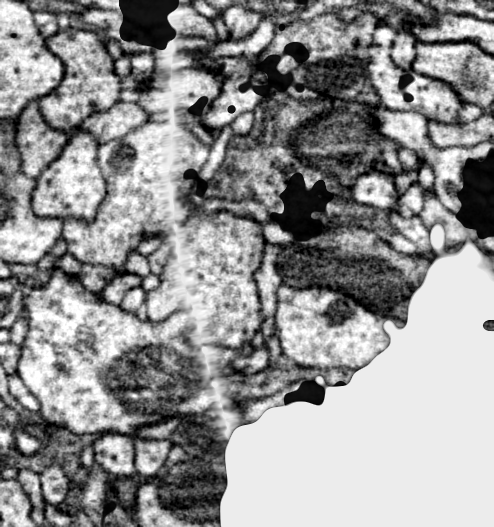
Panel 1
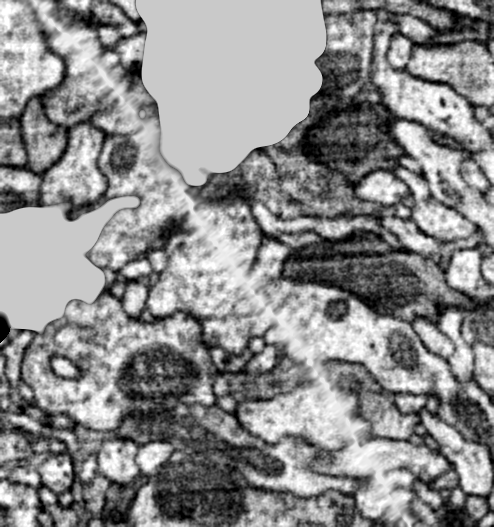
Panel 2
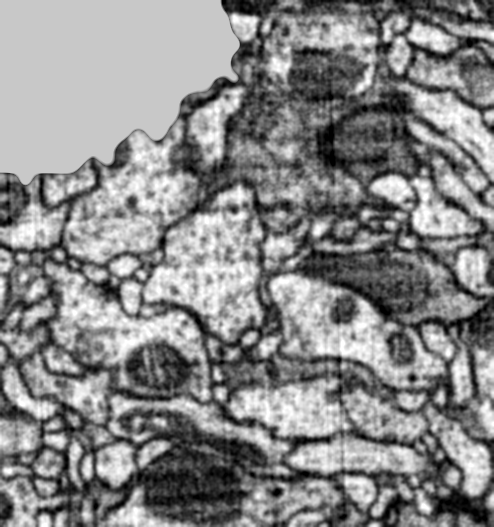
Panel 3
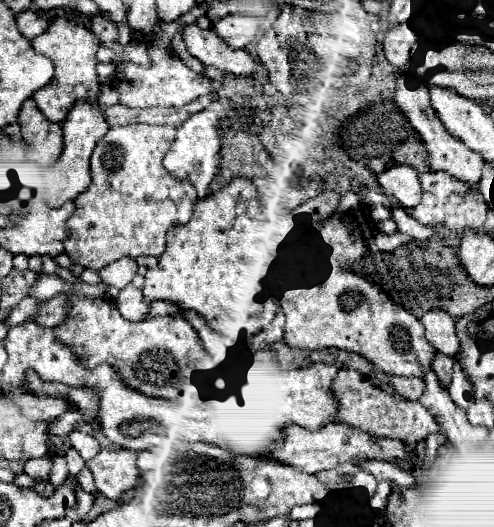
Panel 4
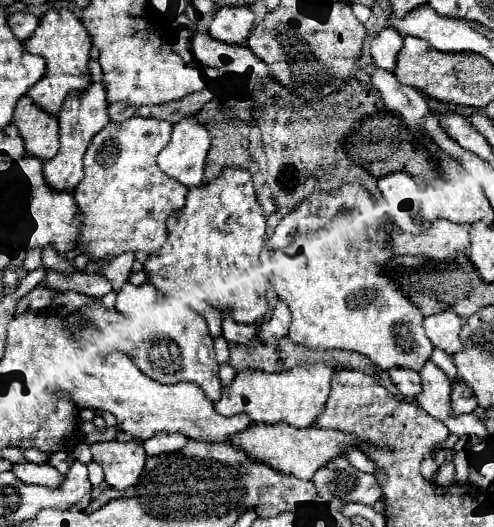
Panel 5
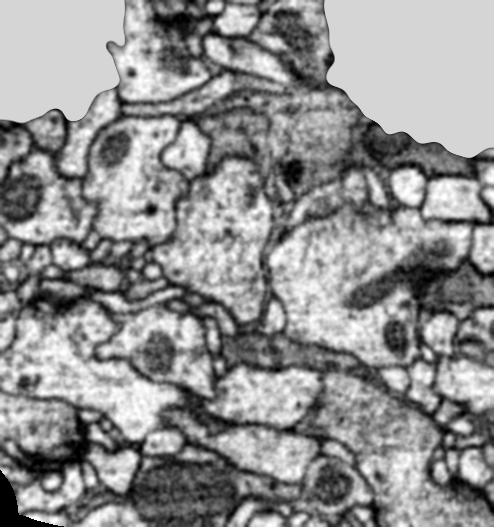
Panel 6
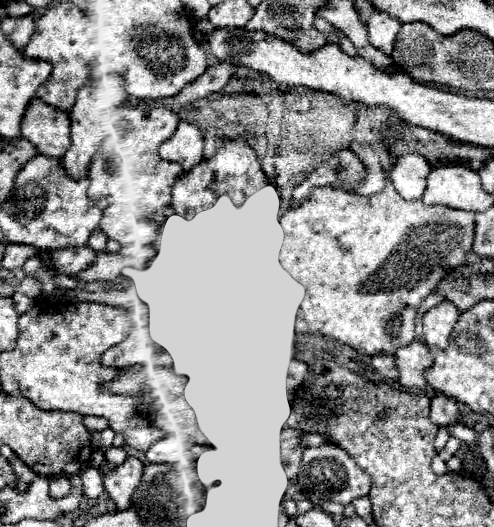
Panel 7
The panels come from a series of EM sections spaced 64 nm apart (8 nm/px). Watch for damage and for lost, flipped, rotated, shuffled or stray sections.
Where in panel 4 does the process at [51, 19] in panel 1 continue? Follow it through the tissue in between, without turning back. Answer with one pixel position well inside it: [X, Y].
[32, 25]

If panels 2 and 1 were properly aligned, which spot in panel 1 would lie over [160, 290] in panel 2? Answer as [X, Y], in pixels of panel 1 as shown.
[159, 291]

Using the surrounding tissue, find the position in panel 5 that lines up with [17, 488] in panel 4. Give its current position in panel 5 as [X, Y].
[25, 479]

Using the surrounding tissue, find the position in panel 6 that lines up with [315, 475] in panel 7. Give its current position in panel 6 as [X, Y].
[317, 483]

